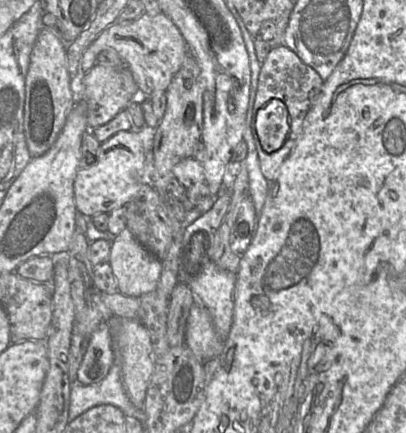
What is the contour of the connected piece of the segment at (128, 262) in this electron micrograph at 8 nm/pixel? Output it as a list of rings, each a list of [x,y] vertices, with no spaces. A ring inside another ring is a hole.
[[[129,229],[114,237],[108,263],[122,294],[140,297],[157,288],[162,261],[145,249]]]

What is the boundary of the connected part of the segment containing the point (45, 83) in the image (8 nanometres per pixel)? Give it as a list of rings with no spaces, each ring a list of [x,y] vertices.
[[[44,28],[39,33],[30,55],[30,63],[25,75],[23,127],[32,157],[42,156],[54,145],[75,103],[75,96],[70,87],[71,76],[67,68],[68,45],[49,29]]]

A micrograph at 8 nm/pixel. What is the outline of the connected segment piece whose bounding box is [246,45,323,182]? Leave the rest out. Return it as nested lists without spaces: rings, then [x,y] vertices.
[[[284,45],[273,46],[265,61],[261,64],[255,100],[253,104],[249,104],[246,126],[251,126],[253,109],[256,113],[258,109],[273,100],[283,102],[289,115],[289,130],[286,140],[283,146],[273,153],[266,153],[261,148],[260,142],[254,132],[254,141],[256,144],[260,169],[268,182],[275,180],[278,177],[281,165],[290,157],[291,152],[299,144],[304,120],[318,96],[322,83],[323,81],[317,72],[303,63],[293,51]]]

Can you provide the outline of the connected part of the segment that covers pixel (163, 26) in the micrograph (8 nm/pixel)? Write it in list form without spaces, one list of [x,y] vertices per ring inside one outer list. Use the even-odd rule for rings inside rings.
[[[162,12],[156,15],[145,13],[133,21],[116,22],[107,27],[84,52],[80,61],[84,73],[95,66],[98,54],[105,48],[113,48],[118,52],[133,74],[139,94],[147,97],[153,92],[166,91],[189,51],[178,27]]]

